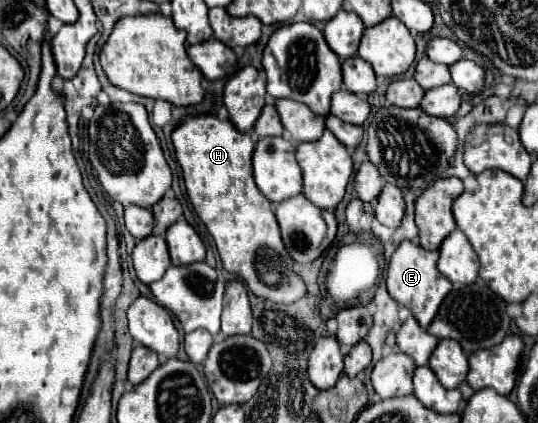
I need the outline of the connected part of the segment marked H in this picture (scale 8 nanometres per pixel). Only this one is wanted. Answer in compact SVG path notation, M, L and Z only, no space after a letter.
M200 115L186 119L180 127L172 133L172 143L176 151L176 159L182 167L184 183L188 197L194 205L194 211L204 221L206 229L216 241L216 249L220 251L220 259L226 271L236 273L244 279L248 291L252 291L256 297L268 299L272 303L296 303L308 293L308 287L304 279L292 271L292 259L284 247L284 241L280 237L280 227L276 221L276 215L272 211L272 203L260 193L260 189L254 183L252 175L252 153L254 153L254 141L248 133L240 133L228 119L218 119L214 115Z

